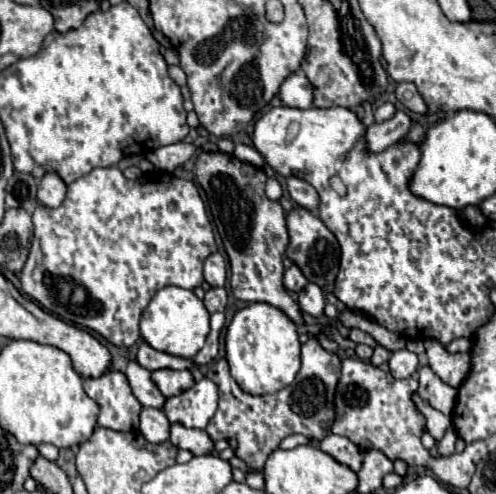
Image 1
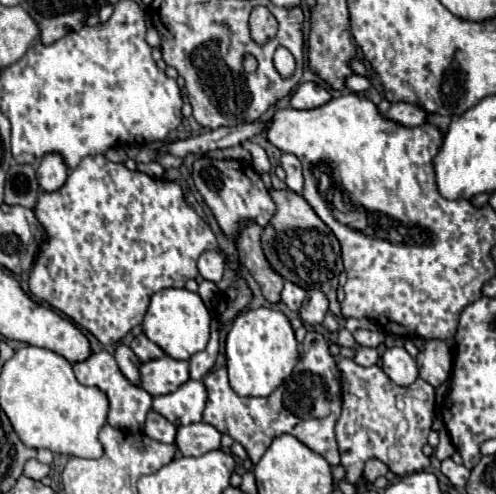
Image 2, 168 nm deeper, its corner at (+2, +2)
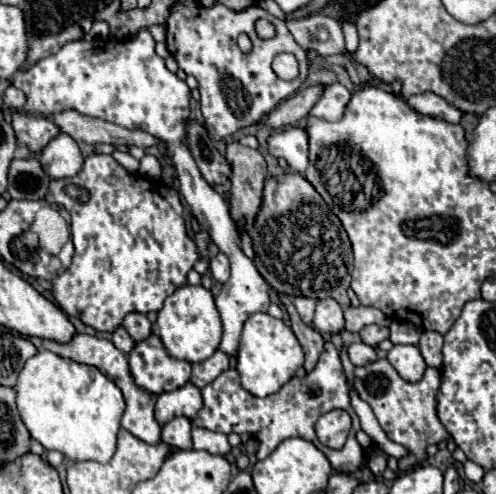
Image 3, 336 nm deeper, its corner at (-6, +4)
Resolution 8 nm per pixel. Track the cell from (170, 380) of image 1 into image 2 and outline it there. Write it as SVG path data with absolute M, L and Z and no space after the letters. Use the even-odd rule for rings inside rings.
M162 355L160 359L152 359L140 365L140 387L154 397L176 391L188 379L188 363L176 361L168 355Z

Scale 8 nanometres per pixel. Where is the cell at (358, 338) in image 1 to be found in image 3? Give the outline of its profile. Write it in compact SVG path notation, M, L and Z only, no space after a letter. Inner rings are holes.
M366 325L362 331L360 331L360 339L370 345L370 347L376 347L378 343L382 343L384 339L388 339L388 327L382 327L382 325Z

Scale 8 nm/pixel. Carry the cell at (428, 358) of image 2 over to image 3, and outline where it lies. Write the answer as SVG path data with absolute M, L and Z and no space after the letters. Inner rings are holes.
M424 331L422 339L420 339L420 345L418 345L426 365L436 369L436 371L442 369L442 343L444 343L444 339L442 339L440 333Z

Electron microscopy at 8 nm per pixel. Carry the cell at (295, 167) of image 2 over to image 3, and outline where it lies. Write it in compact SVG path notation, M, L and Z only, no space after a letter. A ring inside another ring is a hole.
M286 127L280 131L274 131L268 139L268 151L274 157L284 157L296 173L304 173L308 167L308 135L304 129Z

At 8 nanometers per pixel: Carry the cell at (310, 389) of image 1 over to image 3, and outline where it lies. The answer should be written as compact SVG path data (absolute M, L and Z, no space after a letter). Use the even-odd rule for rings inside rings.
M328 341L324 343L324 351L316 363L316 367L306 373L304 377L292 377L278 393L272 393L264 399L250 395L238 379L238 371L229 368L222 375L218 375L208 387L202 389L202 399L204 399L204 407L200 409L200 413L196 415L196 419L192 421L196 427L204 427L210 431L220 431L220 433L248 433L252 437L256 437L260 441L260 449L256 453L258 459L266 459L284 439L288 437L304 437L308 441L312 441L332 463L336 473L356 473L360 469L362 463L362 447L356 441L356 431L360 429L358 423L358 415L354 411L354 407L350 405L350 395L348 395L348 379L344 375L340 357L336 347ZM334 409L342 409L352 417L352 429L348 433L348 439L344 443L342 449L330 449L326 445L322 445L316 437L314 425L318 421L320 415L330 413Z

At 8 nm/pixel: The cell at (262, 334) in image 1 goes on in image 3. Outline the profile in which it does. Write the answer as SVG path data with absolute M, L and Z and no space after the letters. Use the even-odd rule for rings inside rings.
M254 313L250 319L246 319L236 357L240 383L248 393L256 397L268 397L276 393L296 375L298 367L304 363L304 351L290 325L284 319L276 319L268 313Z

